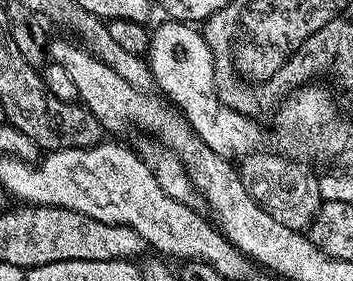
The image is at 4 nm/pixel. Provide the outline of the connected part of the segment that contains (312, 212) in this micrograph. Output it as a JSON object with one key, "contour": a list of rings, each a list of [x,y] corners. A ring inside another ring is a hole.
{"contour":[[[264,154],[247,156],[238,167],[250,197],[254,197],[256,204],[266,209],[266,213],[270,213],[274,221],[282,221],[282,225],[295,231],[307,232],[320,212],[322,202],[319,195],[320,175],[306,167],[308,165],[305,162],[297,161],[295,158],[283,159],[280,155]]]}

